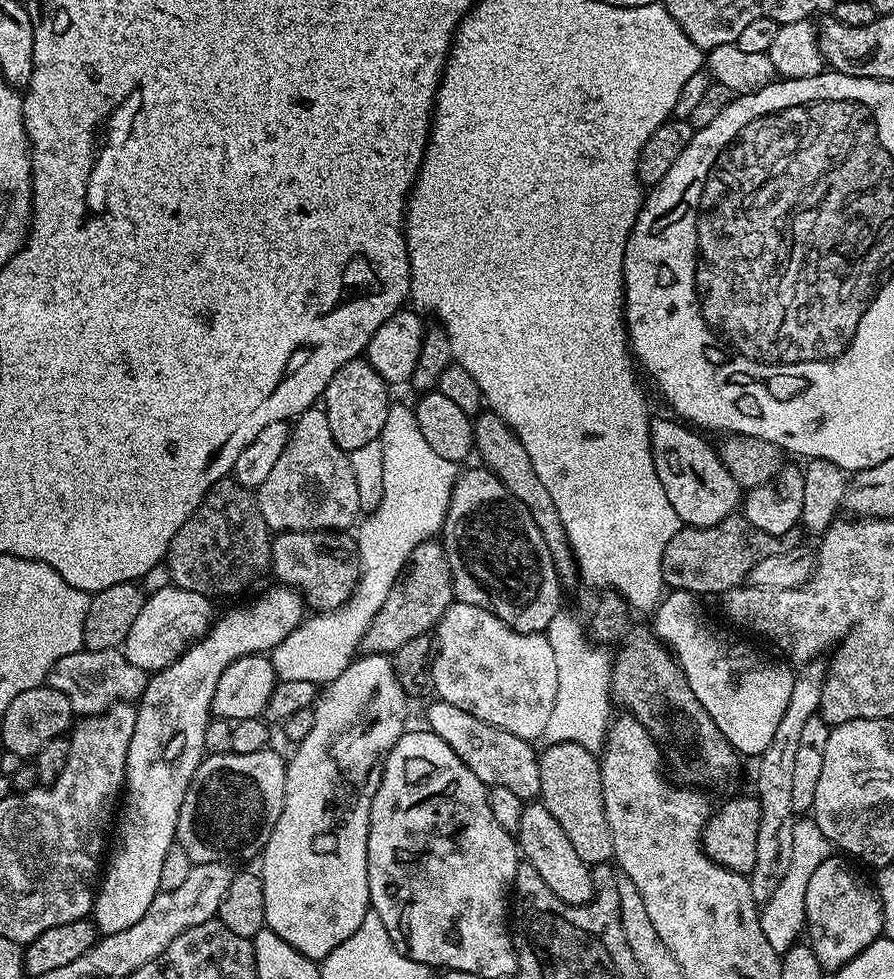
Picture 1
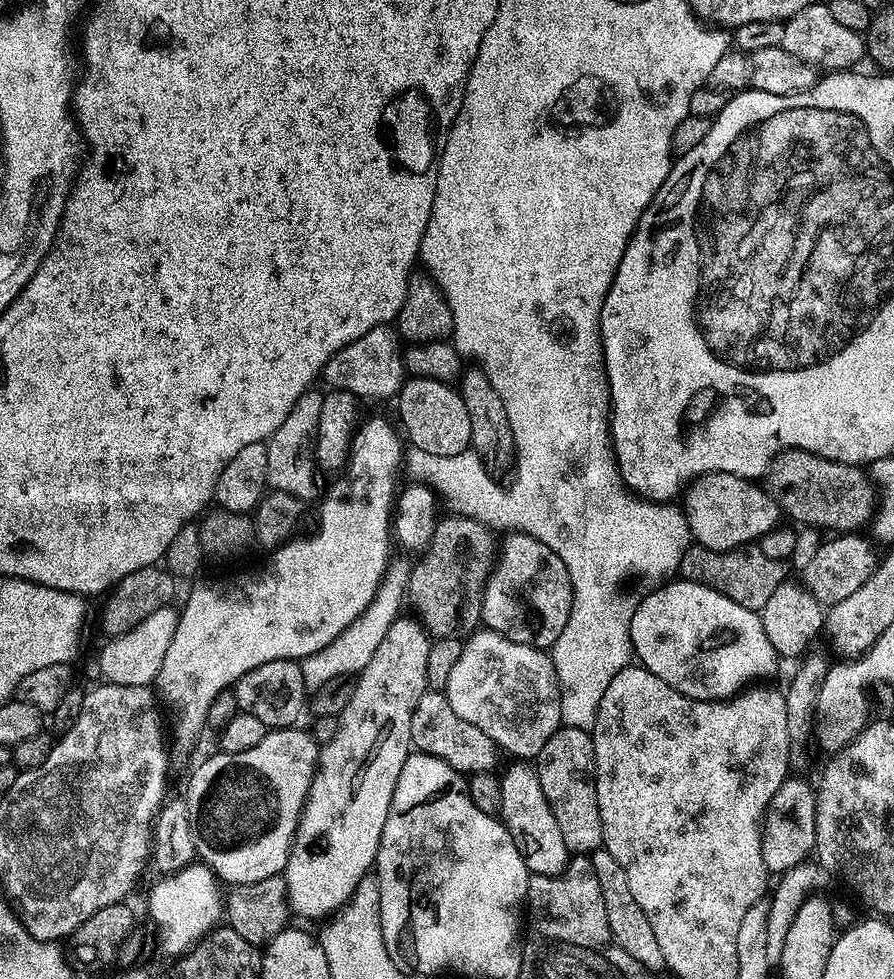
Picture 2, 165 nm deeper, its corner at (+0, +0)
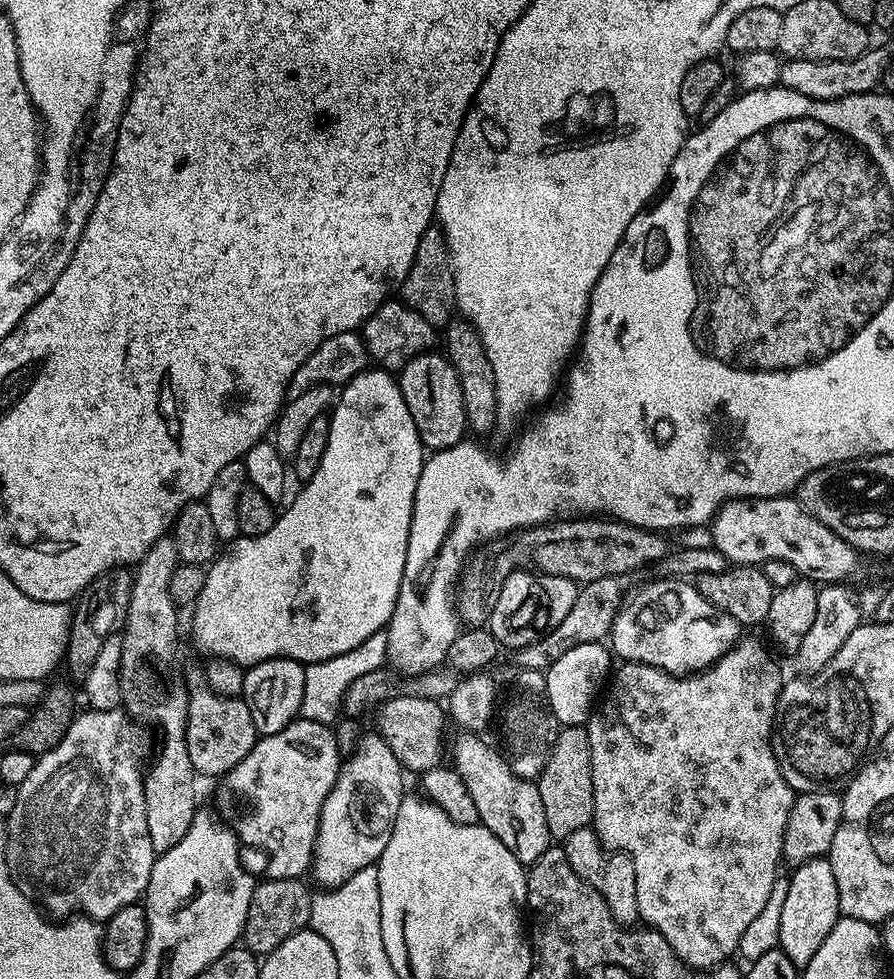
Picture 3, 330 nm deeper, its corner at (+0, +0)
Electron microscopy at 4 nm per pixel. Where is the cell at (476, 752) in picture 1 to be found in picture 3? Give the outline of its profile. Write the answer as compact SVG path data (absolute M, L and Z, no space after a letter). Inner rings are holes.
M395 696L389 700L385 700L383 704L375 709L376 716L375 731L386 742L390 756L397 760L395 763L401 769L409 768L412 772L423 774L429 772L432 768L441 767L443 758L446 756L446 740L444 744L444 716L446 720L446 712L442 707L441 701L431 700L430 698L418 698L417 696Z

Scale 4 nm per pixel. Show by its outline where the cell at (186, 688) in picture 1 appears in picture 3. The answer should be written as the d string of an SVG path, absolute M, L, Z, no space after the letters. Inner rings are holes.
M388 370L372 371L359 372L353 380L339 389L330 412L328 433L324 435L322 459L316 460L314 474L309 474L302 482L301 488L304 489L297 496L287 497L288 509L284 513L282 511L279 513L274 526L270 526L270 530L266 530L261 536L249 536L231 541L229 548L232 549L229 552L221 551L212 560L205 574L205 585L194 603L196 613L192 616L192 640L196 643L198 651L205 652L205 657L224 656L241 666L255 665L273 657L288 657L307 666L354 650L375 632L383 632L387 629L390 618L394 614L394 606L398 602L398 590L406 562L408 521L412 519L412 499L416 493L418 478L422 474L426 449L414 426L414 418L410 418L406 398L402 398L399 379Z

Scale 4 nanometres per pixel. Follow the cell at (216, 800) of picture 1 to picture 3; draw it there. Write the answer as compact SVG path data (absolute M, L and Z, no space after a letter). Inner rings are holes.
M297 718L280 733L260 736L250 754L222 777L234 831L241 845L249 844L268 855L267 879L294 880L311 869L322 806L338 778L341 763L333 729Z

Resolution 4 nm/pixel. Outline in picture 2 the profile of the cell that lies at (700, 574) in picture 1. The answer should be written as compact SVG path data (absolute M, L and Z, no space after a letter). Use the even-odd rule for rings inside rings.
M690 546L682 554L679 575L694 583L712 587L718 594L725 595L739 606L746 606L751 612L760 612L770 599L770 594L778 590L780 584L789 579L789 565L778 558L766 558L759 546L731 548L725 552L715 552L709 548Z

